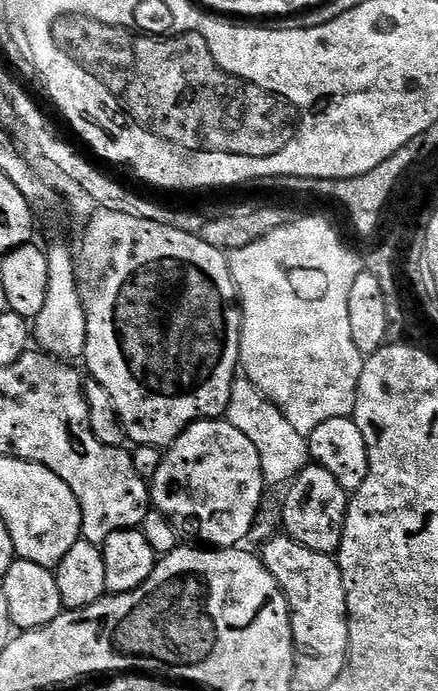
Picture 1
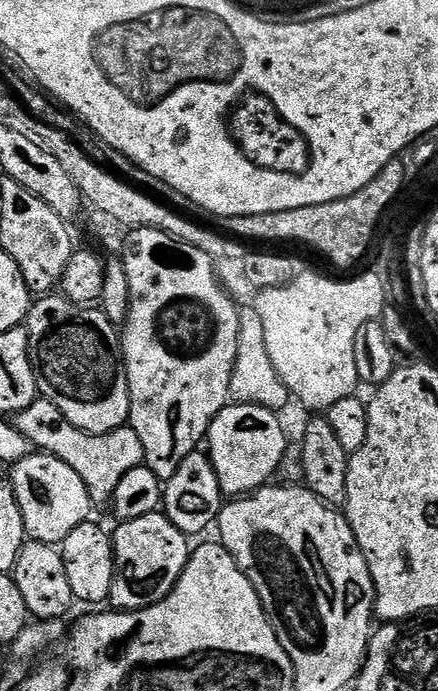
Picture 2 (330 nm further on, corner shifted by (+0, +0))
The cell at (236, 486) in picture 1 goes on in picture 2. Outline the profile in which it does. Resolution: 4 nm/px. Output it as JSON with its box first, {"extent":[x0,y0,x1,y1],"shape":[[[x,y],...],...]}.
{"extent":[206,402,290,497],"shape":[[[230,402],[214,418],[208,428],[206,451],[225,497],[251,495],[275,477],[282,454],[290,446],[290,440],[276,416],[279,415],[271,408]]]}

